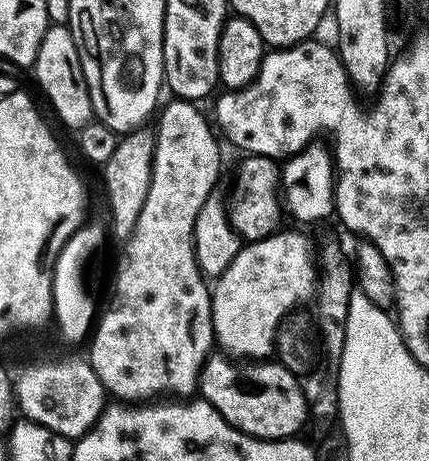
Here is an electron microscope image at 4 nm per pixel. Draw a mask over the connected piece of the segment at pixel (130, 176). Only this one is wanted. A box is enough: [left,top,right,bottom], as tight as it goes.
[101,129,154,241]

